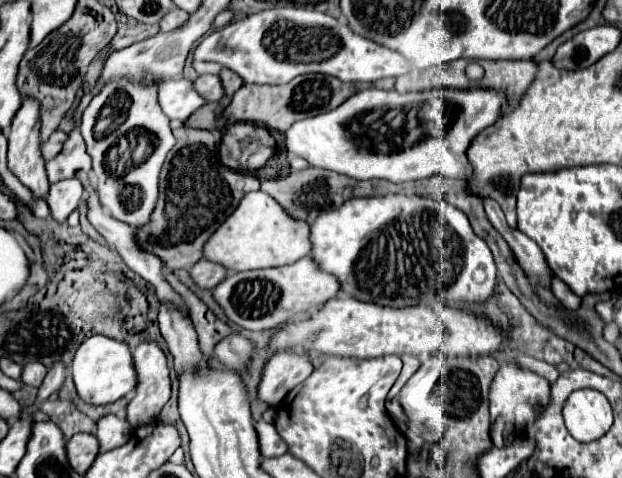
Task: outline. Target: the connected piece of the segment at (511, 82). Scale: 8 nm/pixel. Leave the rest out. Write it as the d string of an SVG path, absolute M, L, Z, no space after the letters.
M481 60L481 66L485 70L485 76L479 84L485 88L505 88L511 96L503 114L511 112L517 106L519 98L525 94L537 72L533 60Z

